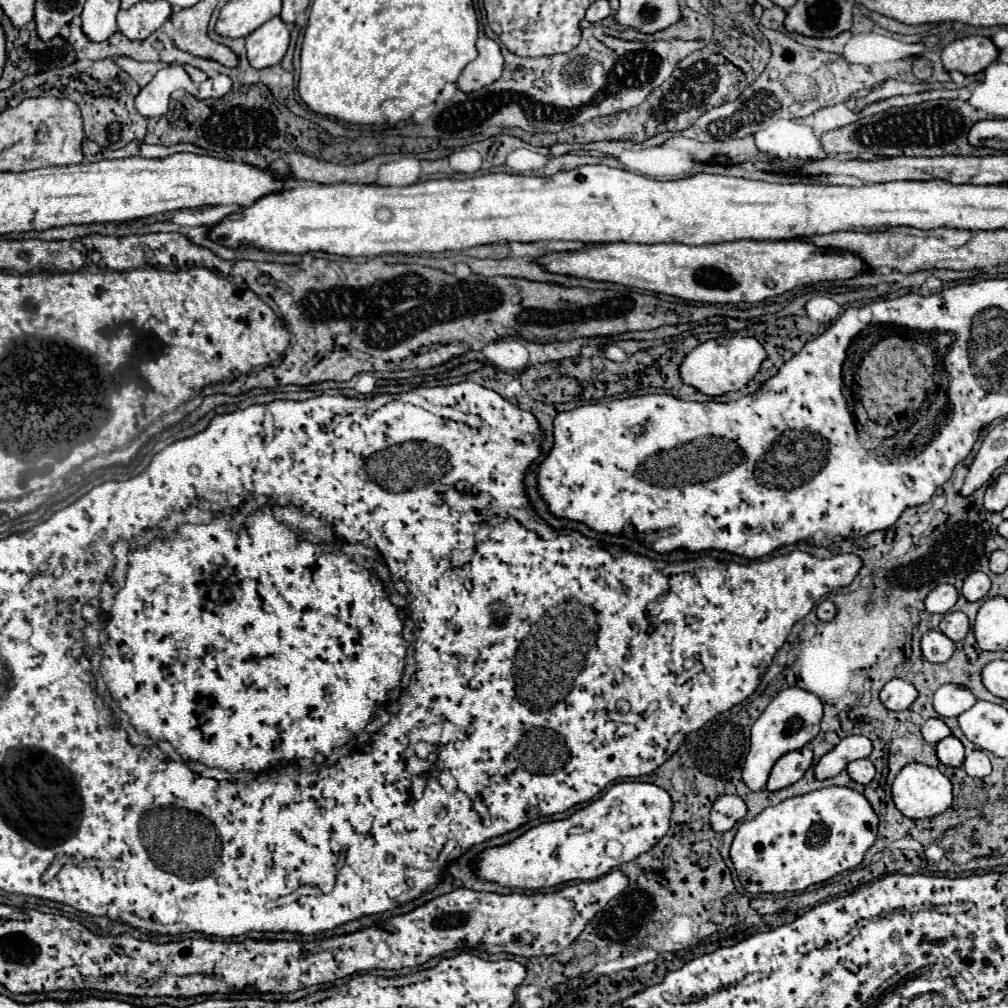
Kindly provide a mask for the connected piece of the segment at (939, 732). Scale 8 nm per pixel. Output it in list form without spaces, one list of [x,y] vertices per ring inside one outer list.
[[[927,719],[923,725],[921,725],[921,733],[923,733],[923,739],[931,745],[937,745],[941,739],[949,737],[951,735],[951,729],[941,721],[941,719]]]

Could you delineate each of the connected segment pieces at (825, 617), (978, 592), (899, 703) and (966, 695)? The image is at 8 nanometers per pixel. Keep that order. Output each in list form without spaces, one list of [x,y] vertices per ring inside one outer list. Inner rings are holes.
[[[823,601],[823,603],[819,603],[819,607],[817,607],[817,617],[821,619],[821,621],[831,621],[833,617],[835,617],[835,605],[833,605],[833,601]]]
[[[977,571],[977,573],[971,573],[965,581],[963,581],[963,595],[967,597],[967,601],[979,601],[983,599],[987,593],[989,593],[989,587],[991,587],[991,581],[985,573]]]
[[[891,679],[881,691],[881,701],[891,711],[905,711],[913,705],[917,695],[919,693],[913,683],[905,679]]]
[[[941,685],[933,695],[933,707],[941,717],[959,717],[975,705],[975,697],[967,687]]]

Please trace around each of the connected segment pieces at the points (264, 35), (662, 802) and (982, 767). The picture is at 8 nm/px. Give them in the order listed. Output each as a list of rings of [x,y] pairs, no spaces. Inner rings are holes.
[[[273,17],[271,21],[263,23],[259,29],[245,37],[247,59],[255,69],[265,69],[281,63],[287,47],[289,29],[279,17]]]
[[[623,781],[567,819],[541,823],[503,847],[485,849],[477,857],[475,873],[485,881],[519,889],[547,889],[573,879],[591,881],[649,851],[667,833],[669,817],[671,797],[667,791],[653,783]],[[611,841],[621,845],[619,855],[607,853]]]
[[[979,749],[971,751],[965,757],[963,767],[965,767],[965,771],[967,771],[969,777],[987,777],[991,773],[991,761],[989,761],[989,757],[983,751],[979,751]]]

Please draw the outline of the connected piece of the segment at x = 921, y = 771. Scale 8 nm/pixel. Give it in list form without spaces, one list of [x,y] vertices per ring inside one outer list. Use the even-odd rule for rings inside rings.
[[[909,763],[905,765],[899,775],[895,777],[893,781],[893,787],[891,787],[891,795],[893,795],[893,803],[895,807],[909,819],[927,819],[927,817],[933,817],[933,815],[939,815],[943,813],[951,801],[953,801],[953,795],[951,795],[951,781],[935,767],[929,767],[929,765],[923,765],[923,763]]]

